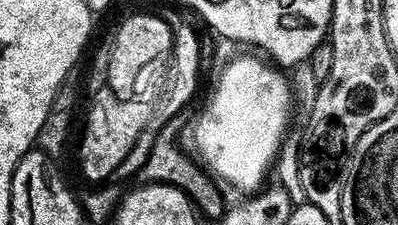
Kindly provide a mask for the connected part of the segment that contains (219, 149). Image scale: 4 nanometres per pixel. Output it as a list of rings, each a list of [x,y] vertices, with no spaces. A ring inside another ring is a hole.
[[[241,56],[219,71],[220,79],[212,90],[212,99],[205,104],[204,111],[199,111],[197,142],[194,145],[197,151],[200,150],[199,157],[206,163],[207,169],[217,179],[225,178],[234,189],[241,190],[241,195],[244,196],[259,191],[265,185],[264,177],[284,142],[284,133],[287,132],[288,121],[292,118],[292,106],[294,108],[291,81],[285,75],[283,78],[280,75],[283,73],[275,65],[269,64],[263,57],[260,58]]]

